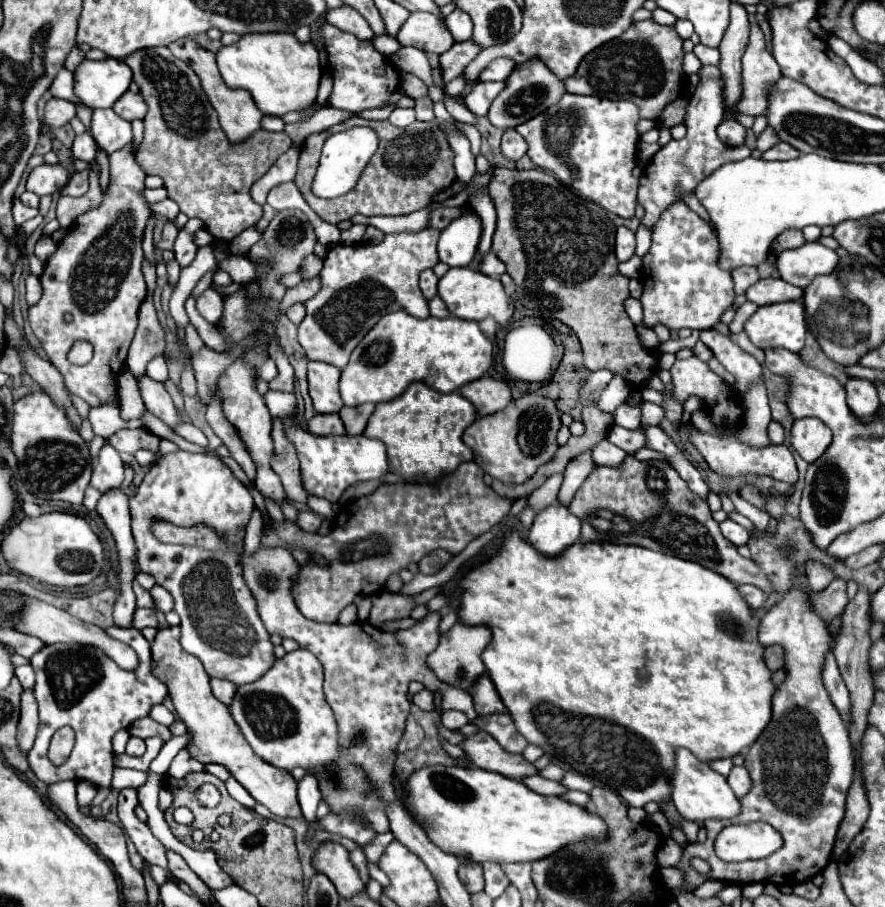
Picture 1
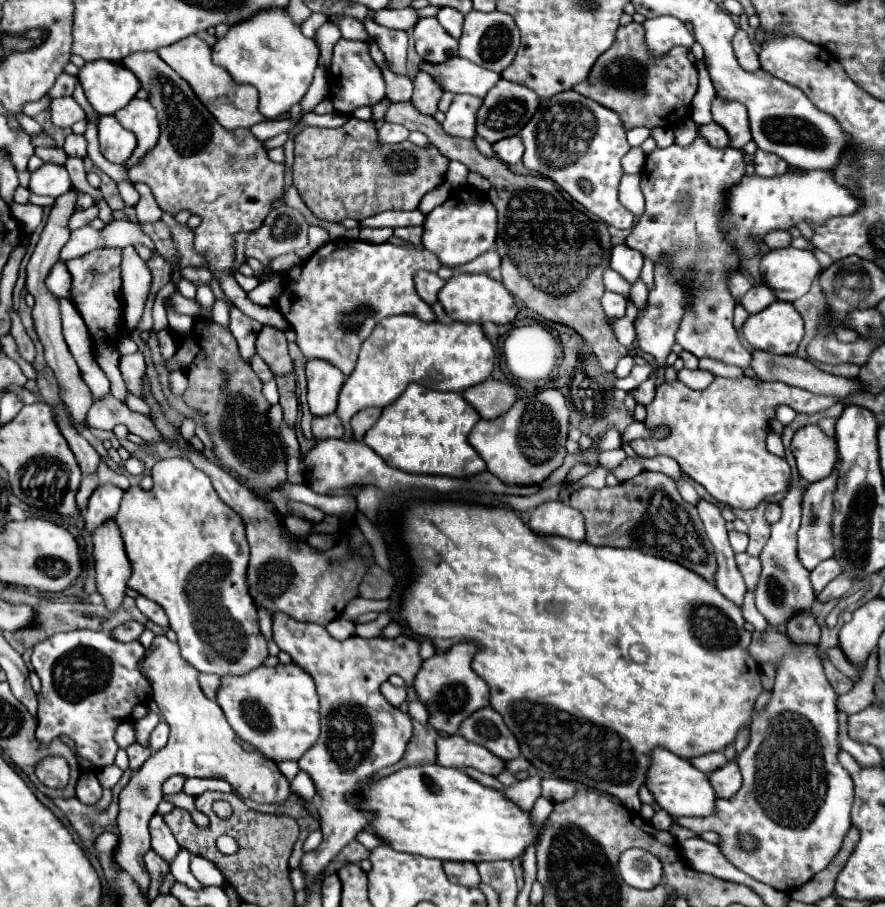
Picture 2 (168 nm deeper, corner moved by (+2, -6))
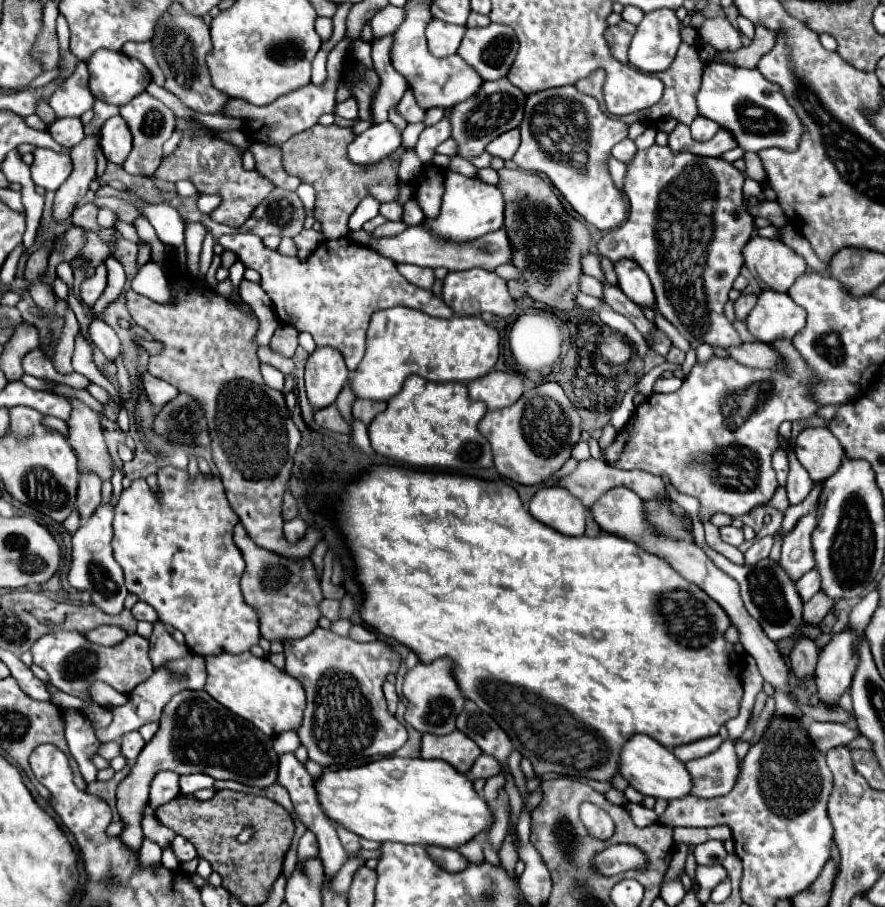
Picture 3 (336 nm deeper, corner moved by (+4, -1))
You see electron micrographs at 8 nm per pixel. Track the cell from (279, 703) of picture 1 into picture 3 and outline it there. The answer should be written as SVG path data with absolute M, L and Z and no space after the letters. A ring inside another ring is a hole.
M250 651L238 655L220 653L206 657L206 673L208 679L204 691L232 713L254 723L266 735L274 737L282 731L298 729L298 723L302 721L302 711L306 707L302 685L296 679L290 679L290 675L286 675L284 671L276 669L268 659L254 657Z

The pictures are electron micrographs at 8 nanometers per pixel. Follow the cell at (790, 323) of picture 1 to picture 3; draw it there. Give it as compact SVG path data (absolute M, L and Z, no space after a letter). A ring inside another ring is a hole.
M760 291L746 325L748 331L762 343L792 339L806 325L806 311L802 311L788 293Z

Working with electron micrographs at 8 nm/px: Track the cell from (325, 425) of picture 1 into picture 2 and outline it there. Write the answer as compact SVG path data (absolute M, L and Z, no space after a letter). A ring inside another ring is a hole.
M336 414L332 416L322 416L312 420L312 434L316 440L326 440L326 438L342 438L344 436L344 426Z

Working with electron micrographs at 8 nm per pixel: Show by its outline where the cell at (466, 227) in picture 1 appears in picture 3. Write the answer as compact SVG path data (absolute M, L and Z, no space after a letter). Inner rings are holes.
M446 171L446 191L444 191L440 215L438 215L438 219L426 219L424 225L430 227L442 239L450 239L450 241L478 239L504 225L502 191L494 185L482 183L480 179L468 179L460 173Z

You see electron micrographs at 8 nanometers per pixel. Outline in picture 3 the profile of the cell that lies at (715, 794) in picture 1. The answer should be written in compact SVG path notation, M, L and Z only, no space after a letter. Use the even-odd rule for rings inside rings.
M636 733L632 735L620 751L620 761L618 761L618 771L620 775L642 795L650 795L654 799L680 799L684 795L690 793L690 775L684 767L684 763L680 759L676 759L676 755L666 749L664 745L660 745L658 741Z

